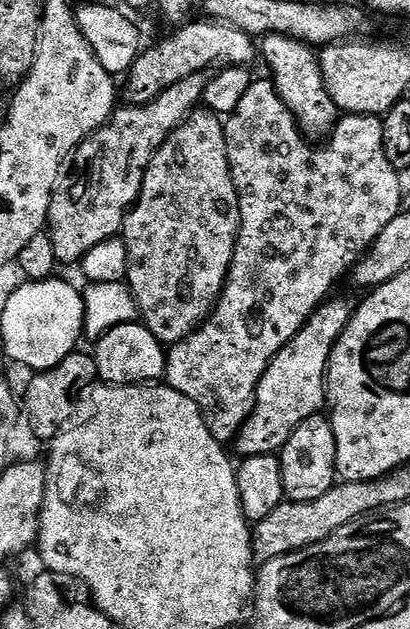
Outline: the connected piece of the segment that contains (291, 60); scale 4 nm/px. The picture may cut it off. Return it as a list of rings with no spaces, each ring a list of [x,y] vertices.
[[[266,36],[262,40],[262,56],[268,59],[272,67],[270,79],[276,85],[280,97],[296,119],[300,135],[309,142],[324,142],[336,128],[336,121],[342,113],[324,85],[324,75],[320,69],[317,49],[311,44],[303,44],[289,36]]]

